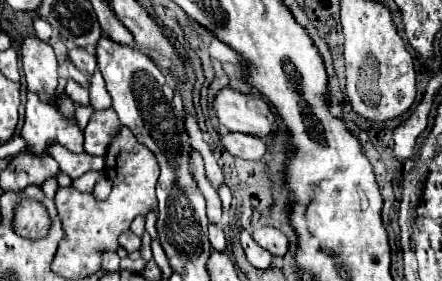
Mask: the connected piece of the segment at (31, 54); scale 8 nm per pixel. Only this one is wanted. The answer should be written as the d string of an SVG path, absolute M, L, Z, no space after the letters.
M26 38L22 42L20 58L28 92L38 94L42 102L56 106L62 116L74 118L74 100L66 92L58 92L58 62L52 46L38 38Z

